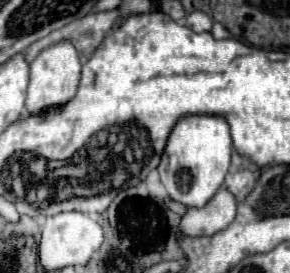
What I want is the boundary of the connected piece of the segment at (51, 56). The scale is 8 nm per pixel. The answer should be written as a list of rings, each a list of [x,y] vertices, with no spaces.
[[[61,40],[37,54],[37,58],[31,62],[31,76],[29,76],[29,88],[27,88],[27,112],[29,114],[39,114],[41,110],[49,106],[59,106],[69,102],[79,84],[81,76],[81,58],[79,52],[75,50],[73,42]]]

